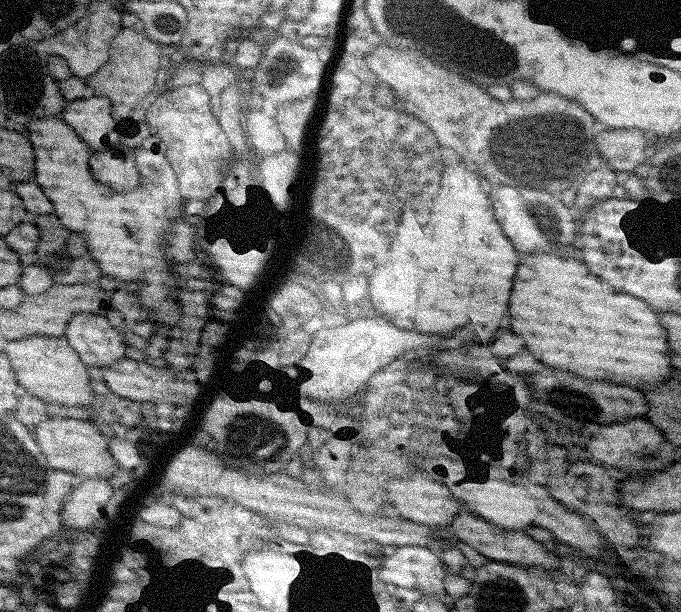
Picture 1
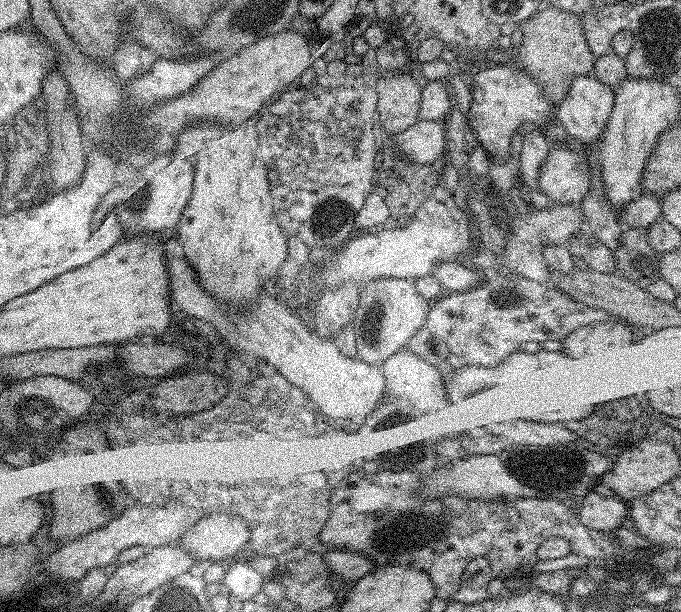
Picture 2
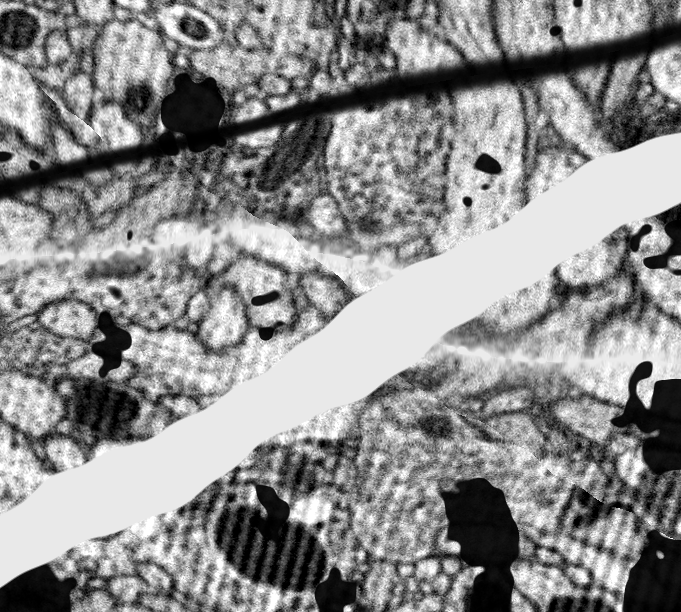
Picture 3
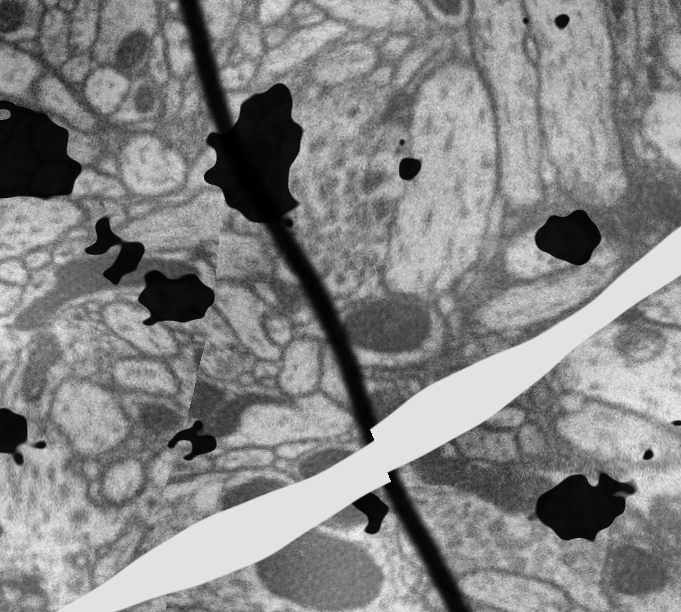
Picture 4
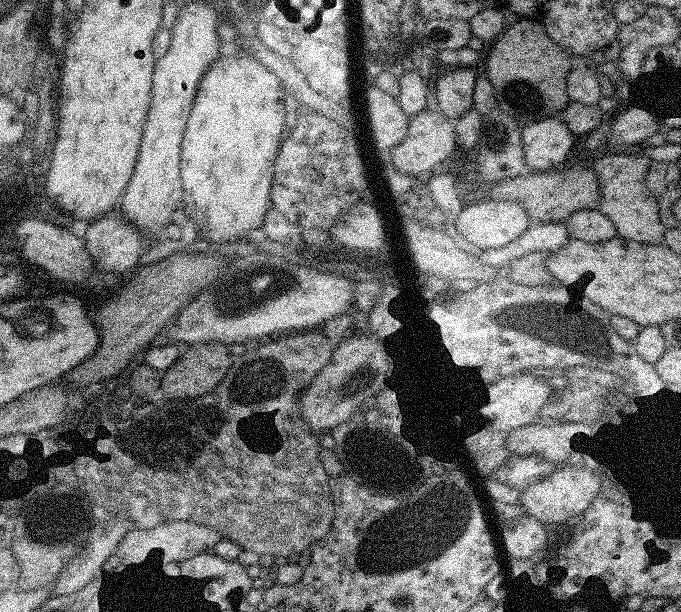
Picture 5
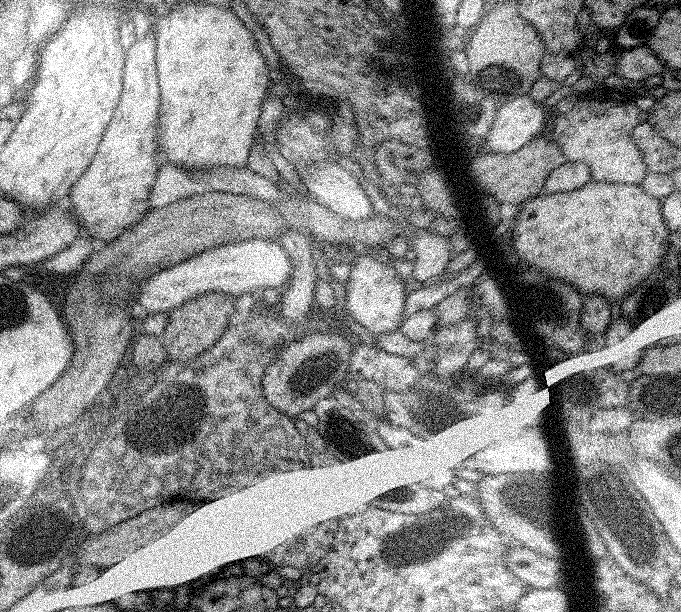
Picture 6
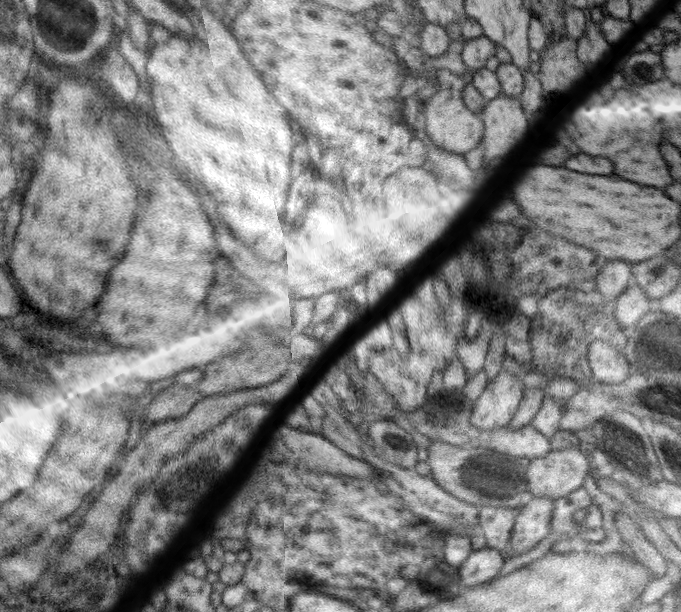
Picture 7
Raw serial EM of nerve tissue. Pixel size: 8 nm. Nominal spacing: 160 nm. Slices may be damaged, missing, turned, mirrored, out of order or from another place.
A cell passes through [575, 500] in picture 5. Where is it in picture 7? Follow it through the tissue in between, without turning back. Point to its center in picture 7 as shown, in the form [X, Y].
[560, 472]

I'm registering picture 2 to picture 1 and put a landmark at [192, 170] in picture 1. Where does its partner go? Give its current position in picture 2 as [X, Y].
[500, 154]

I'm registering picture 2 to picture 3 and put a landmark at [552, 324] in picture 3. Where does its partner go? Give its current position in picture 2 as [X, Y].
[188, 263]

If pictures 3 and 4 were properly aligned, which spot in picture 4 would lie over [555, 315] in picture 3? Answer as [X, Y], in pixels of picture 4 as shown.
[480, 301]

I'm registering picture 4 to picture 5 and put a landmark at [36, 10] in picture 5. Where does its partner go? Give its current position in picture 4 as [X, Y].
[646, 22]

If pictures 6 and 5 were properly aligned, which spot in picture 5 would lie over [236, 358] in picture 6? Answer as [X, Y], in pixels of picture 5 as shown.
[244, 391]

